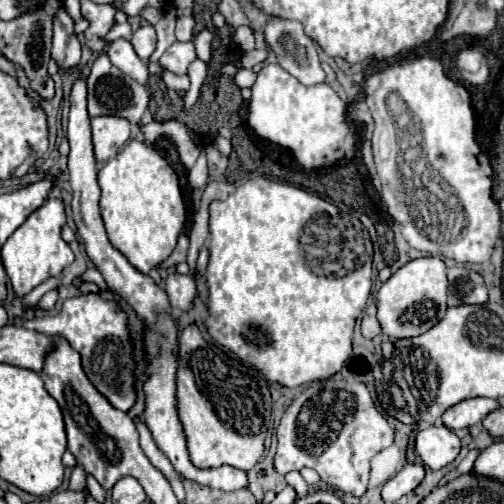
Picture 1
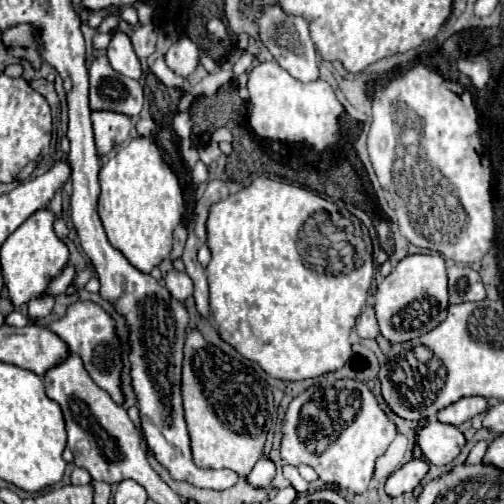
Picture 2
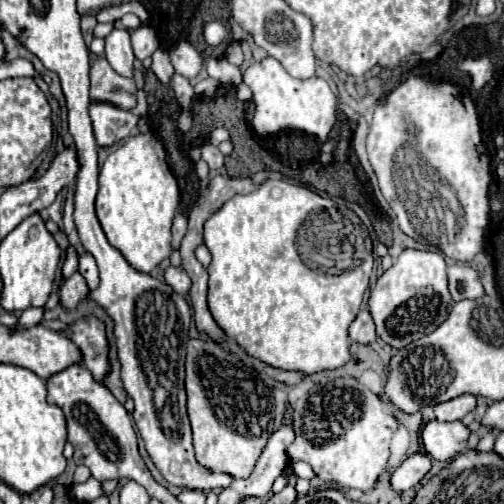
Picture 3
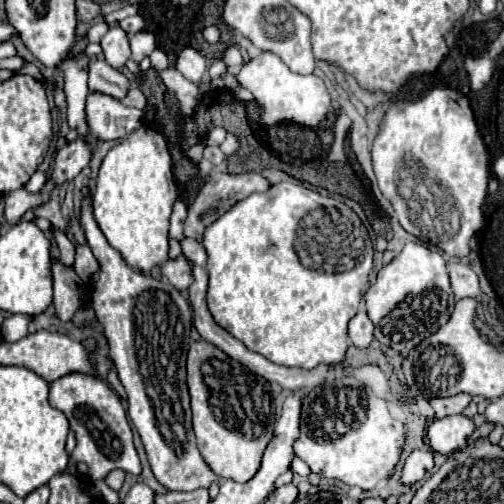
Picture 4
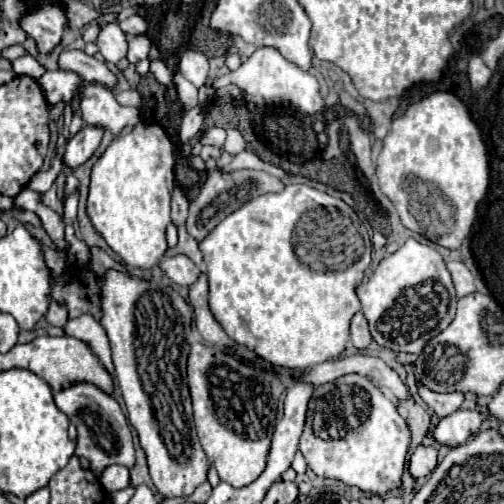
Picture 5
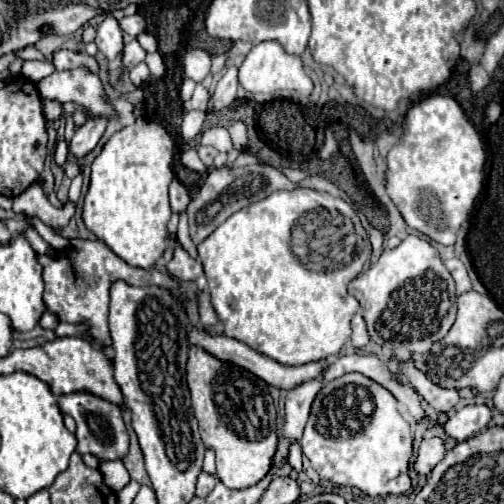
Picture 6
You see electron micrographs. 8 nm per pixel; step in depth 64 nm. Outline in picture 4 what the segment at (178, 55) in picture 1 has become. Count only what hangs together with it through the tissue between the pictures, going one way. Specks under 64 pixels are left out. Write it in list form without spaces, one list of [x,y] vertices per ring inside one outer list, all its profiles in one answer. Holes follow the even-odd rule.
[[[184,48],[176,60],[176,68],[182,72],[184,78],[188,78],[194,84],[200,84],[208,66],[202,54],[198,54],[194,48]]]

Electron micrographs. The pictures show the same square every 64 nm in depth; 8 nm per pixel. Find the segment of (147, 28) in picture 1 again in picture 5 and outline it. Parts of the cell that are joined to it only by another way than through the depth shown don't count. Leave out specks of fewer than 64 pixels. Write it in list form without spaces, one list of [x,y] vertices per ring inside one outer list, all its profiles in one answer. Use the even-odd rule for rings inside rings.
[[[132,36],[128,42],[128,62],[136,64],[144,58],[148,58],[148,48],[150,48],[150,40],[146,36]]]

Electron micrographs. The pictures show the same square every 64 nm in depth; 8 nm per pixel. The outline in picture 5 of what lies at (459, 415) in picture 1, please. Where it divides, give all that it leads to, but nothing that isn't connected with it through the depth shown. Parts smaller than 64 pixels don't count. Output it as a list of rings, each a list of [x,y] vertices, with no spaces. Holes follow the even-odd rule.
[[[420,380],[416,382],[418,384],[418,390],[420,390],[420,398],[434,410],[436,416],[448,416],[452,414],[454,410],[460,408],[462,400],[464,400],[464,394],[462,392],[448,392],[448,394],[436,394],[432,392],[430,388],[424,388],[424,384],[420,384]]]

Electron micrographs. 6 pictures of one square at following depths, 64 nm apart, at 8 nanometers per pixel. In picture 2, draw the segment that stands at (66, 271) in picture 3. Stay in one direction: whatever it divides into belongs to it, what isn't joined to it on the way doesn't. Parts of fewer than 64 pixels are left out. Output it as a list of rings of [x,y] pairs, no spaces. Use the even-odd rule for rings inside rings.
[[[68,264],[68,266],[62,270],[62,274],[60,274],[58,278],[54,278],[54,280],[48,284],[48,292],[54,292],[54,294],[64,294],[74,274],[76,274],[74,264]]]

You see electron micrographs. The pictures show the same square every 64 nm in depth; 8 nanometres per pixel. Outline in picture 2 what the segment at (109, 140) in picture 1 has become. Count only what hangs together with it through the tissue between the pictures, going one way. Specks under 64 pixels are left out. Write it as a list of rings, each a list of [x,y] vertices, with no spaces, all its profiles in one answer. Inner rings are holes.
[[[92,112],[92,124],[98,154],[112,152],[112,148],[122,144],[132,130],[130,116],[120,112]]]

